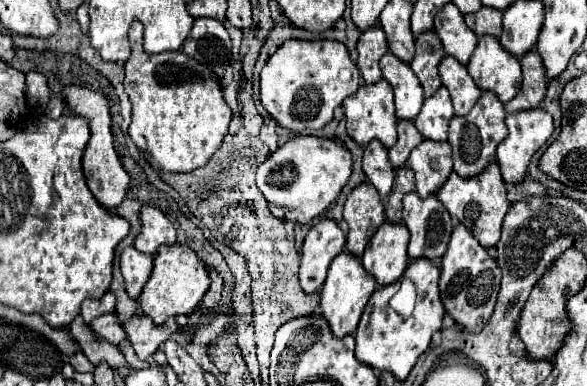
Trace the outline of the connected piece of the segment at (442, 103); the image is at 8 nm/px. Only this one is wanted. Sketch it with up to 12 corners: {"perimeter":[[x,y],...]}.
{"perimeter":[[445,86],[413,120],[423,138],[445,142],[453,104]]}

